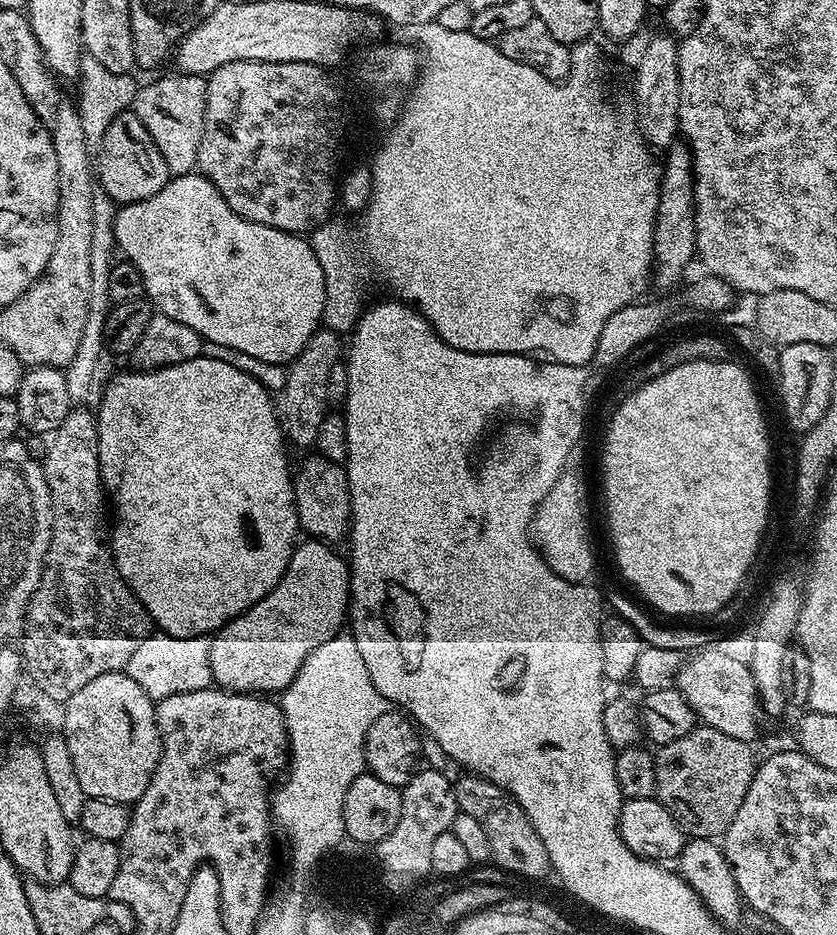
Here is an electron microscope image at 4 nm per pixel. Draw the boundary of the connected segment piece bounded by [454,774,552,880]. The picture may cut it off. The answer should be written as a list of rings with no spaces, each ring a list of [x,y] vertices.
[[[464,774],[460,781],[457,779],[454,787],[456,789],[457,809],[470,814],[470,818],[474,818],[481,824],[482,830],[486,830],[486,839],[490,841],[492,860],[502,871],[513,872],[514,875],[521,876],[524,880],[540,880],[544,875],[549,875],[552,872],[552,863],[542,838],[538,838],[538,830],[534,830],[534,826],[530,826],[530,818],[526,818],[526,810],[522,810],[522,806],[518,806],[518,802],[511,794],[498,786],[494,786],[494,782],[483,780],[481,776],[471,774]]]

